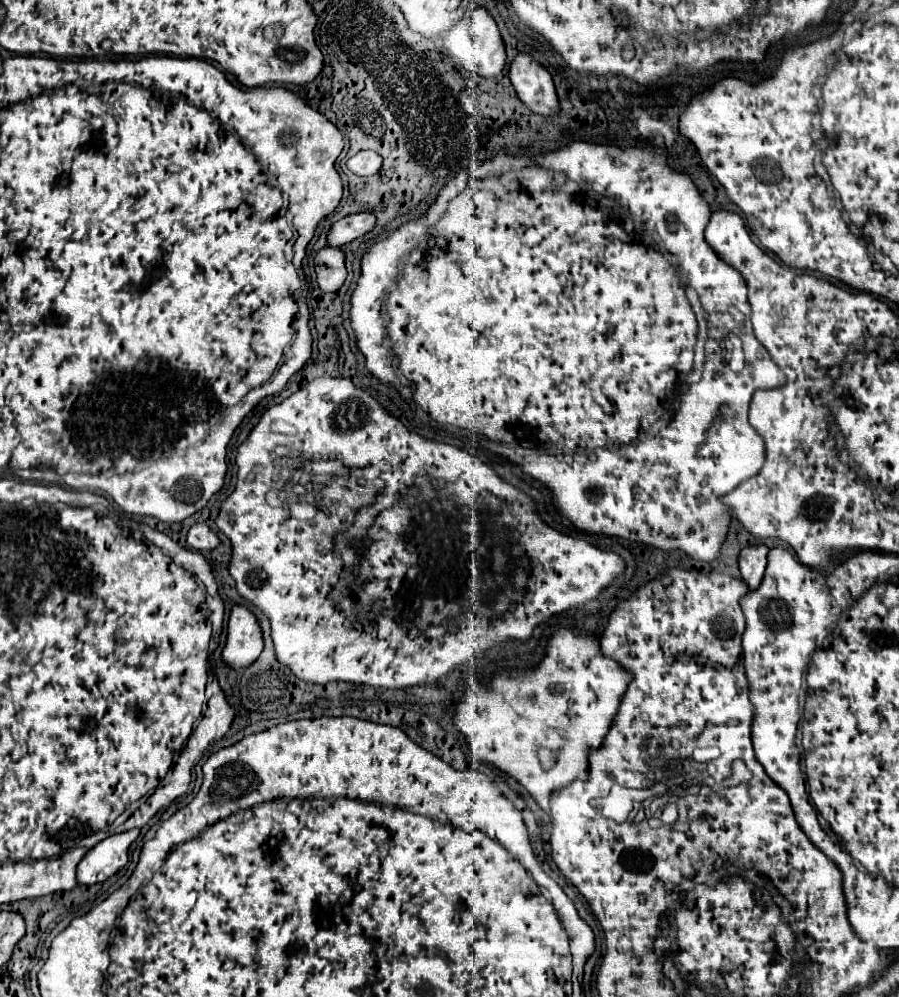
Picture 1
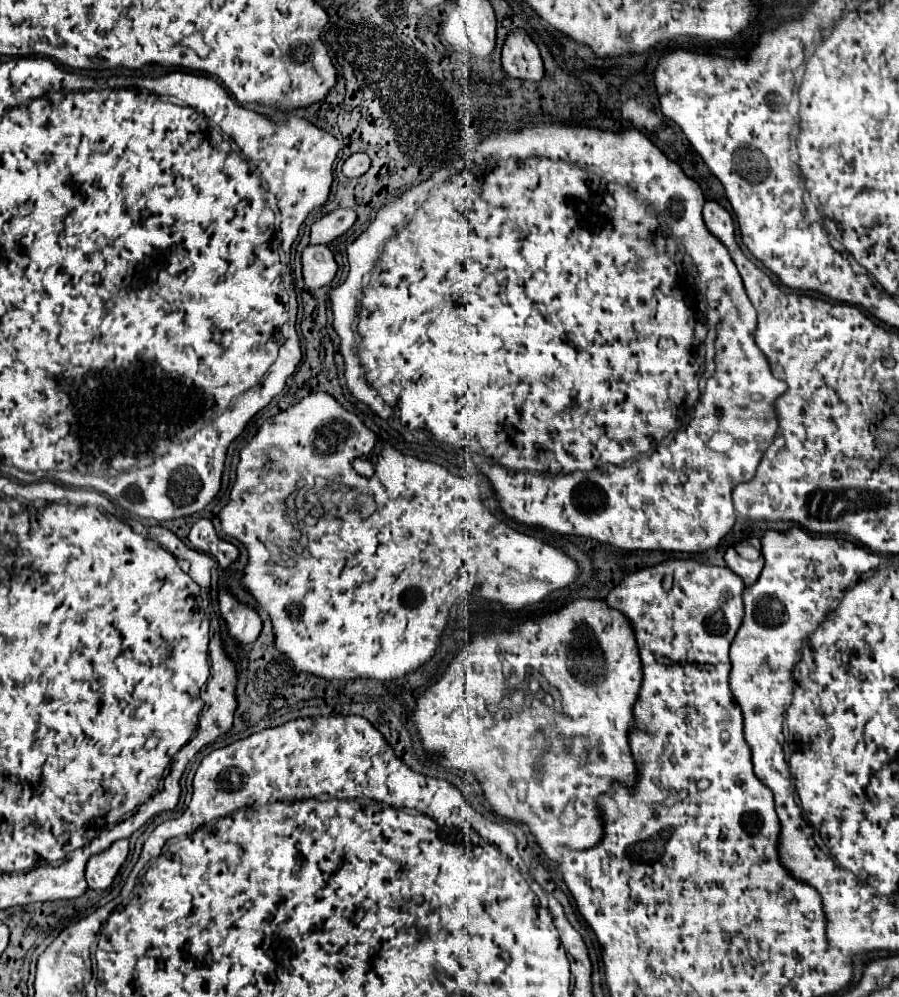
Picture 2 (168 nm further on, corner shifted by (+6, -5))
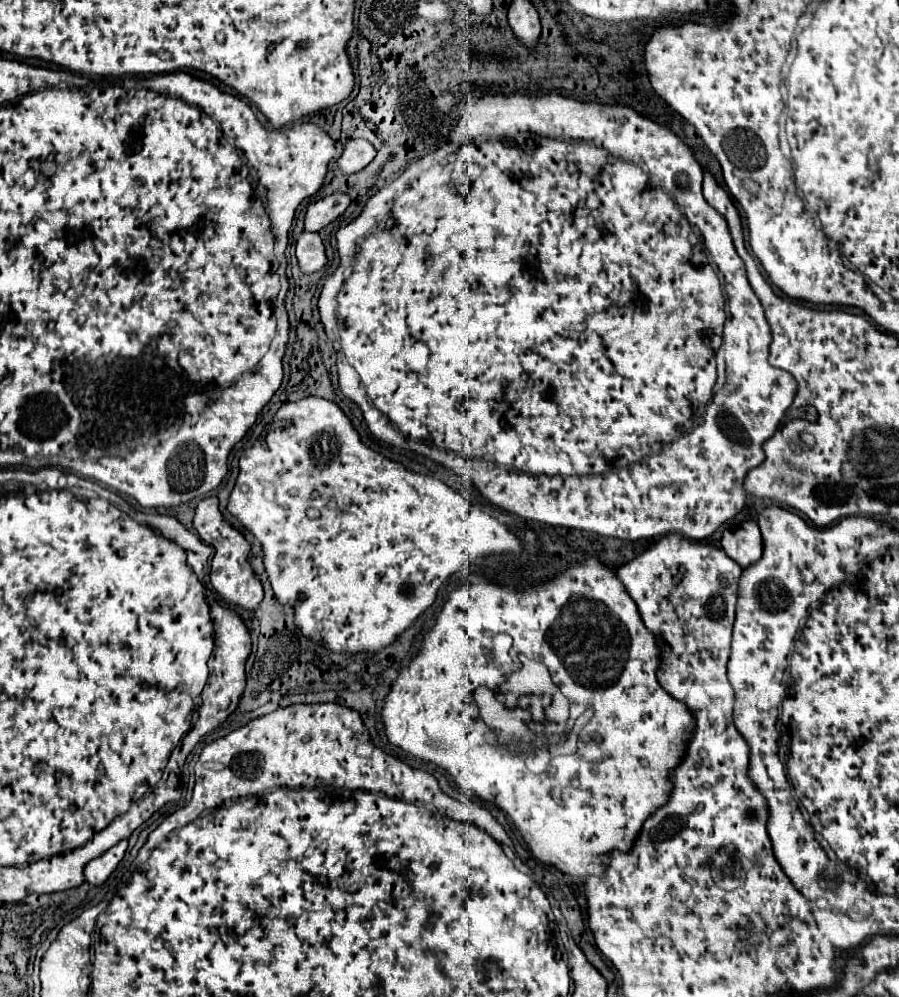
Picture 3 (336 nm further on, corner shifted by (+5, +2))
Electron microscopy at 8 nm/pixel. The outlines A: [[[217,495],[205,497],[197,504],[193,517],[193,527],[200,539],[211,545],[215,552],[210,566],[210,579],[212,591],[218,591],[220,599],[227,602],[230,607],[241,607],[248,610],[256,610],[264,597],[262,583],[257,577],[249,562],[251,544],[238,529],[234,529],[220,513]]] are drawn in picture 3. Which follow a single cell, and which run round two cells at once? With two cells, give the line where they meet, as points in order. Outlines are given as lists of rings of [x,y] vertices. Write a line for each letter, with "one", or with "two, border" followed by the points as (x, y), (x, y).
A: one

